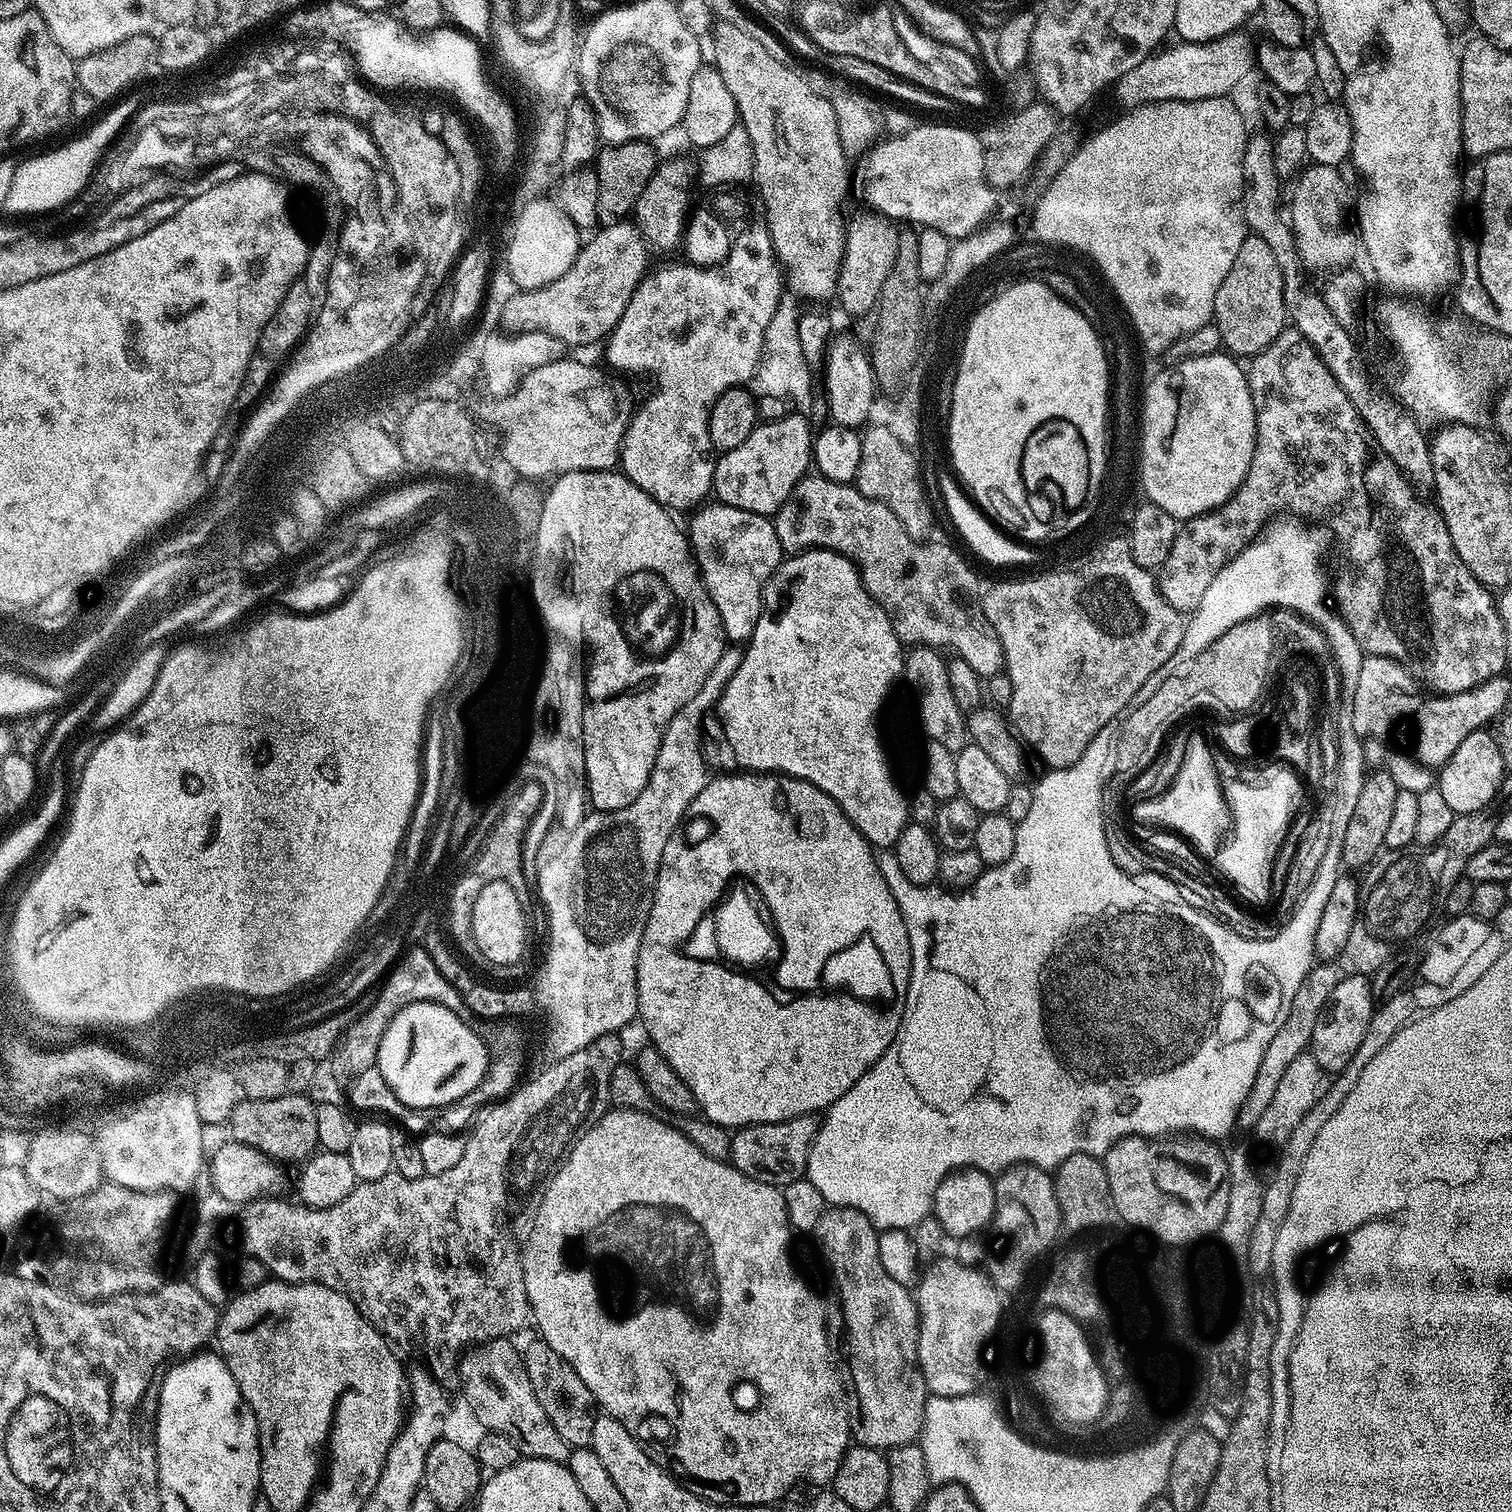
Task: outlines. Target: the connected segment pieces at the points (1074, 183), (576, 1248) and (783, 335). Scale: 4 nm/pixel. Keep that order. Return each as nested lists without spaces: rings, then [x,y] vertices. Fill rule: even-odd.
[[[1215,96],[1205,100],[1163,100],[1157,104],[1143,104],[1120,115],[1124,116],[1118,117],[1101,132],[1094,133],[1085,144],[1083,141],[1073,152],[1071,159],[1064,164],[1063,170],[1047,185],[1048,189],[1043,189],[1046,206],[1040,208],[1039,217],[1031,217],[1030,232],[1033,237],[1046,234],[1049,239],[1056,240],[1068,236],[1070,242],[1079,242],[1080,248],[1094,250],[1096,260],[1104,264],[1104,272],[1112,276],[1112,284],[1120,288],[1120,296],[1124,296],[1128,312],[1136,316],[1136,324],[1140,328],[1140,336],[1144,336],[1144,344],[1148,344],[1148,348],[1160,348],[1167,353],[1168,348],[1174,346],[1183,336],[1193,334],[1212,320],[1214,294],[1218,294],[1222,278],[1230,274],[1230,266],[1234,266],[1234,258],[1238,258],[1238,249],[1246,235],[1244,149],[1248,146],[1250,132],[1244,129],[1244,116],[1228,96]]]
[[[619,1106],[613,1107],[605,1112],[604,1116],[597,1121],[593,1128],[586,1129],[585,1133],[578,1138],[573,1149],[570,1150],[563,1164],[555,1172],[555,1175],[547,1183],[547,1187],[543,1191],[540,1207],[548,1210],[548,1216],[551,1219],[548,1224],[548,1230],[551,1236],[544,1233],[542,1225],[546,1220],[544,1215],[537,1215],[534,1225],[527,1229],[528,1241],[523,1241],[522,1251],[520,1254],[520,1265],[522,1266],[522,1274],[528,1279],[528,1292],[531,1293],[531,1299],[528,1301],[531,1319],[536,1320],[536,1324],[540,1327],[538,1332],[539,1339],[545,1340],[548,1345],[553,1348],[556,1353],[562,1358],[566,1358],[566,1362],[570,1362],[572,1369],[578,1374],[578,1378],[582,1378],[582,1382],[586,1382],[586,1386],[590,1390],[590,1394],[596,1399],[597,1405],[607,1415],[612,1416],[618,1422],[622,1422],[622,1426],[626,1426],[628,1433],[633,1436],[639,1444],[643,1444],[645,1452],[650,1459],[657,1462],[663,1462],[665,1465],[676,1463],[686,1475],[692,1480],[701,1480],[704,1484],[728,1484],[728,1492],[731,1503],[751,1506],[754,1504],[763,1504],[771,1506],[775,1500],[780,1500],[799,1480],[809,1480],[810,1483],[816,1484],[819,1480],[824,1482],[831,1481],[836,1467],[840,1464],[840,1460],[844,1457],[844,1453],[850,1447],[850,1415],[848,1416],[848,1404],[850,1408],[850,1400],[844,1397],[844,1388],[846,1392],[846,1384],[840,1381],[840,1372],[836,1369],[836,1364],[832,1361],[832,1348],[828,1345],[828,1324],[824,1321],[824,1304],[820,1301],[820,1296],[796,1273],[796,1268],[792,1265],[792,1260],[788,1257],[788,1243],[794,1237],[794,1229],[788,1223],[788,1207],[784,1201],[783,1191],[777,1185],[767,1184],[761,1180],[750,1178],[746,1174],[742,1174],[728,1160],[715,1160],[710,1158],[710,1154],[706,1154],[698,1146],[694,1146],[694,1142],[688,1139],[683,1131],[680,1132],[676,1128],[671,1128],[664,1120],[655,1120],[652,1117],[651,1111],[639,1112],[633,1108],[622,1108]],[[739,1380],[749,1380],[750,1383],[756,1384],[756,1388],[760,1391],[760,1405],[753,1412],[743,1412],[736,1405],[736,1400],[732,1397],[732,1387]]]
[[[788,298],[781,299],[774,310],[774,318],[770,318],[770,326],[766,326],[764,345],[761,348],[760,361],[756,364],[756,375],[750,381],[750,388],[757,397],[773,396],[787,400],[789,405],[800,410],[811,409],[814,399],[812,393],[813,369],[808,367],[802,354],[800,341],[801,309],[796,309],[797,301]],[[796,303],[796,304],[795,304]]]

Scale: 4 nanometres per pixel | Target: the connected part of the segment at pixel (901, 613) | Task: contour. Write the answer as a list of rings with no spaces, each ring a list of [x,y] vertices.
[[[809,474],[796,483],[794,490],[790,490],[790,498],[786,498],[784,505],[774,513],[774,523],[781,553],[786,554],[790,548],[806,552],[804,544],[809,544],[811,548],[841,552],[852,561],[859,568],[860,580],[872,599],[883,600],[884,608],[895,616],[896,627],[893,630],[901,643],[907,644],[915,639],[920,646],[928,645],[937,650],[944,648],[942,642],[948,640],[948,624],[952,624],[952,620],[944,616],[944,612],[952,612],[952,608],[944,604],[944,600],[948,600],[948,592],[944,592],[944,588],[956,588],[960,580],[968,580],[968,584],[972,584],[972,576],[968,576],[968,572],[973,569],[973,565],[964,561],[950,545],[928,544],[910,538],[902,522],[898,522],[882,502],[866,498],[852,484],[839,484],[819,474]]]

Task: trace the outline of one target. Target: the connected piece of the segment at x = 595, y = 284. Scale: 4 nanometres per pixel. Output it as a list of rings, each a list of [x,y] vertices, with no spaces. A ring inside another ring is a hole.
[[[597,231],[591,240],[581,247],[570,270],[566,270],[562,278],[541,288],[517,291],[517,296],[505,302],[500,320],[508,327],[505,329],[509,333],[544,332],[561,339],[568,346],[603,341],[611,333],[645,271],[640,269],[640,264],[636,264],[636,268],[628,264],[628,272],[632,272],[632,276],[608,276],[608,236],[601,236]]]

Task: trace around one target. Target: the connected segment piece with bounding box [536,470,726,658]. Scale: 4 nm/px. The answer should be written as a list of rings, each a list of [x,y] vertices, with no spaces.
[[[620,470],[566,472],[557,475],[552,482],[552,489],[547,489],[544,497],[536,535],[544,545],[557,533],[569,536],[570,588],[601,593],[614,588],[614,582],[618,582],[622,574],[630,574],[641,565],[660,569],[687,605],[683,657],[704,656],[704,652],[712,652],[712,656],[722,658],[726,647],[722,618],[704,589],[687,535],[672,521],[673,513],[663,508],[653,496],[634,486],[634,482]]]

